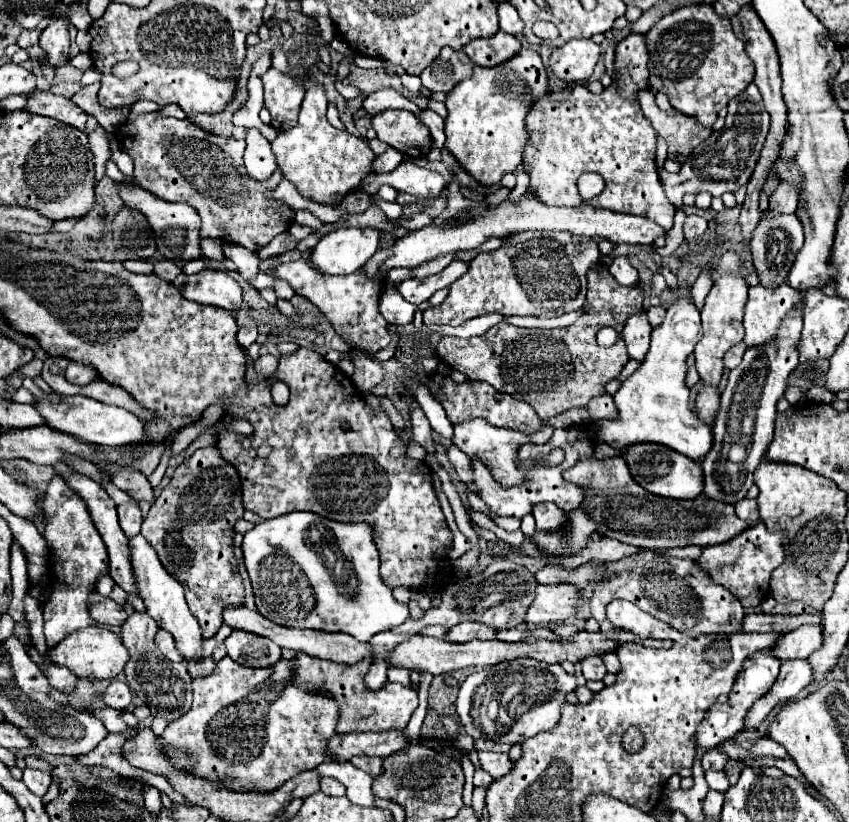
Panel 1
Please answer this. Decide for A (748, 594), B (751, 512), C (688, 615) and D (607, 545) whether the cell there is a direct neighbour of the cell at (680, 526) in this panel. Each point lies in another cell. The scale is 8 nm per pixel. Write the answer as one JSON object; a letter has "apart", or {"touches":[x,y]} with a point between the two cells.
{"A":{"touches":[730,539]},"B":{"touches":[740,517]},"C":{"touches":[648,547]},"D":{"touches":[621,541]}}

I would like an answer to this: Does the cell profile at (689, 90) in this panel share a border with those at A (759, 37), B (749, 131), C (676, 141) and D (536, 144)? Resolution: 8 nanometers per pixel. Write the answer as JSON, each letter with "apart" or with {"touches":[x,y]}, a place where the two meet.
{"A":{"touches":[745,48]},"B":{"touches":[738,93]},"C":{"touches":[692,118]},"D":{"touches":[648,58]}}

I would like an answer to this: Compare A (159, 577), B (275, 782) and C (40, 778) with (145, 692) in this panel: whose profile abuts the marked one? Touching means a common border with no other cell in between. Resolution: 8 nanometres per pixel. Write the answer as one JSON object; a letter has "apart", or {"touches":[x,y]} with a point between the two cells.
{"A":{"touches":[153,619]},"B":{"touches":[190,705]},"C":"apart"}

